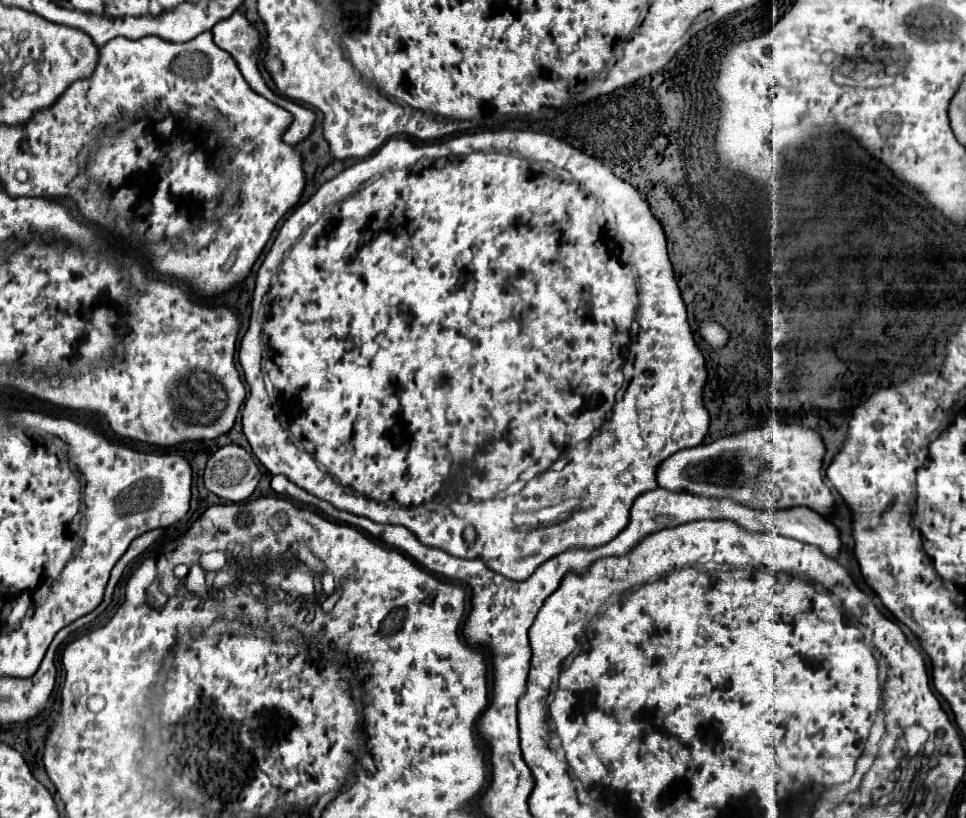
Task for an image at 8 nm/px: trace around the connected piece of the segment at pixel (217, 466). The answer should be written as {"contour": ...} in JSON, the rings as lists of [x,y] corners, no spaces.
{"contour":[[[228,444],[214,452],[204,470],[204,486],[228,502],[244,502],[260,482],[260,470],[252,454]]]}

